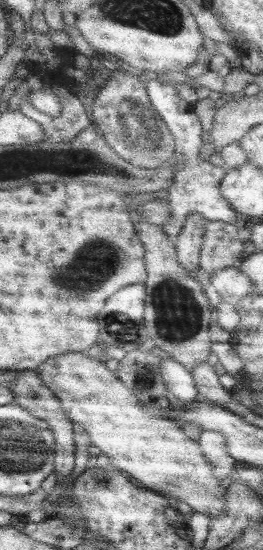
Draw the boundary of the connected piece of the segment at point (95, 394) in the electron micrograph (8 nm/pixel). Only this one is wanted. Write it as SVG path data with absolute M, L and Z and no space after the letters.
M67 352L47 358L47 362L39 364L39 376L43 384L59 398L61 408L65 410L69 420L77 426L83 426L90 443L110 458L115 469L135 478L143 487L145 486L145 489L167 499L174 498L178 503L188 504L193 509L193 514L204 514L210 519L209 522L225 514L226 485L221 484L219 479L215 480L211 464L208 459L205 460L204 452L199 448L198 442L187 438L177 421L155 416L149 412L132 390L125 388L123 381L107 369L105 362L97 362L81 352Z

